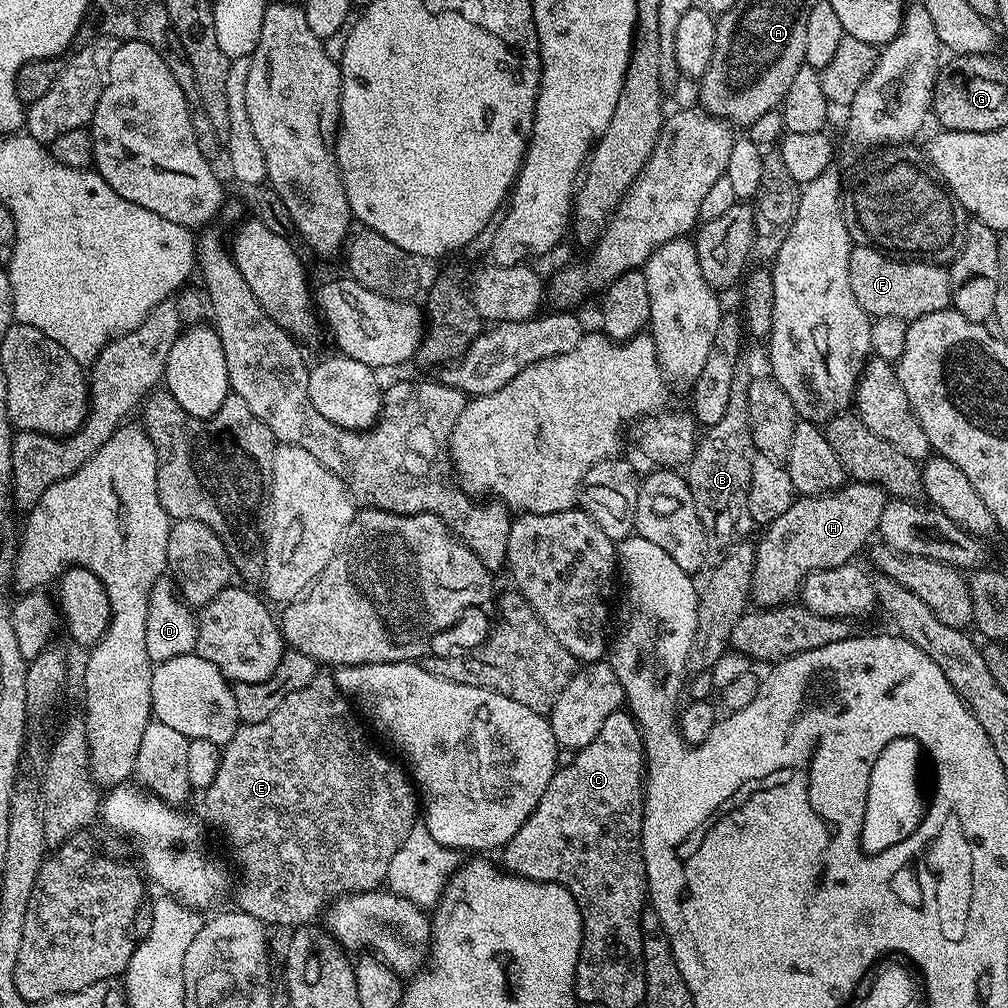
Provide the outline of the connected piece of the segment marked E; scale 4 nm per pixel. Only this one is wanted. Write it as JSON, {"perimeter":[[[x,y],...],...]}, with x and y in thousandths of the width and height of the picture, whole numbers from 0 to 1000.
{"perimeter":[[[314,669],[311,675],[300,685],[292,685],[287,688],[261,716],[251,718],[239,717],[236,725],[228,737],[221,741],[218,747],[218,759],[216,768],[212,768],[212,776],[201,783],[202,806],[206,813],[214,821],[222,824],[226,837],[230,840],[230,849],[238,860],[238,869],[242,874],[238,877],[237,904],[247,905],[252,911],[256,911],[263,918],[290,917],[289,919],[306,919],[311,916],[310,909],[313,909],[330,891],[347,885],[367,885],[376,882],[384,874],[387,863],[387,851],[395,847],[399,835],[407,827],[409,821],[415,817],[415,786],[407,773],[400,757],[392,758],[381,746],[376,746],[371,739],[365,735],[359,719],[353,715],[349,707],[350,699],[346,691],[338,687],[328,670]]]}

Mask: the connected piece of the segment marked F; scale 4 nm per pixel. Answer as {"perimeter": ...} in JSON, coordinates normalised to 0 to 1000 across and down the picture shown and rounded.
{"perimeter":[[[851,242],[845,247],[841,267],[843,268],[843,288],[847,288],[847,296],[851,296],[851,304],[855,304],[855,308],[865,315],[882,313],[904,319],[919,312],[933,310],[944,301],[941,267],[932,262],[917,262],[913,258],[886,256],[876,250],[868,250],[858,242]]]}

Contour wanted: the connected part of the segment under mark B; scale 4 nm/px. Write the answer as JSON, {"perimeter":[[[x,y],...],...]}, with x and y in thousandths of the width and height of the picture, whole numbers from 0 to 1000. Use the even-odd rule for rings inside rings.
{"perimeter":[[[735,359],[728,367],[728,379],[724,379],[724,399],[720,411],[708,419],[693,434],[690,449],[681,461],[681,475],[685,490],[688,490],[688,502],[698,523],[703,545],[717,550],[729,540],[741,537],[748,527],[744,514],[742,491],[744,490],[744,462],[752,451],[748,435],[744,431],[744,403],[740,391],[744,387],[747,370],[742,370],[741,360]]]}

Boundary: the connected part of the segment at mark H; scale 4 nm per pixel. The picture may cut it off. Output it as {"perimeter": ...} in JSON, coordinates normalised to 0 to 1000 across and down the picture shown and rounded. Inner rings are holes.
{"perimeter":[[[852,478],[838,479],[830,488],[820,488],[818,492],[791,494],[784,506],[776,510],[776,514],[768,514],[768,518],[757,525],[758,533],[750,540],[750,563],[746,566],[745,590],[749,602],[773,603],[775,599],[789,596],[794,590],[798,574],[808,565],[819,565],[848,557],[849,548],[856,549],[862,537],[872,529],[875,506],[881,498],[882,493],[873,481]]]}

